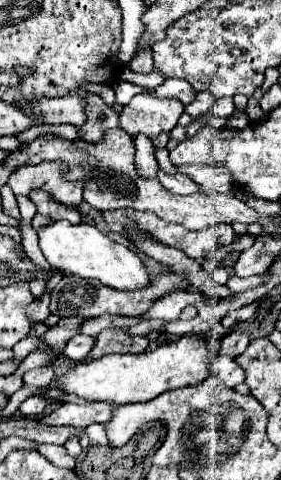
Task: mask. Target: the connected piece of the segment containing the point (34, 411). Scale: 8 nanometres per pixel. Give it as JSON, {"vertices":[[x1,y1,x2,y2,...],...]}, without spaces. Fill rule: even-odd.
{"vertices":[[35,394,35,396,27,398,25,402,21,402,19,412,21,412,21,414,25,414,25,416,39,416,39,414,43,414,45,406,47,406,45,398,43,398,43,396,39,396,39,394]]}

